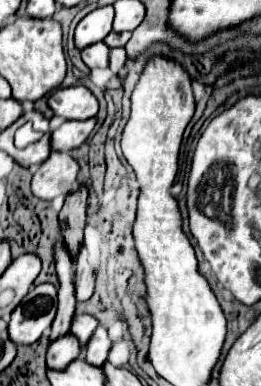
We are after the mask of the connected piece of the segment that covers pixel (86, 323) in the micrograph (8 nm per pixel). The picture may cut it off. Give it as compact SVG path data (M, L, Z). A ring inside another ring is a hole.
M75 315L75 321L71 323L71 335L79 339L81 347L87 347L95 327L97 327L97 319L93 315Z

